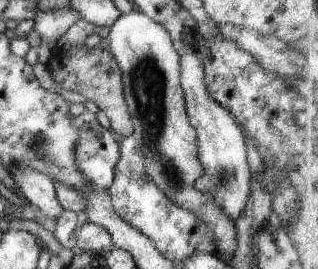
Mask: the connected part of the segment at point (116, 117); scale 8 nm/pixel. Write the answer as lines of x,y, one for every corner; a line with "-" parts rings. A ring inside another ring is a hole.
102,38
100,43
92,48
82,45
74,46
68,51
56,50
46,65
60,87
80,93
106,113
114,135
119,139
132,135
133,123
124,97
122,70
112,55
106,38

